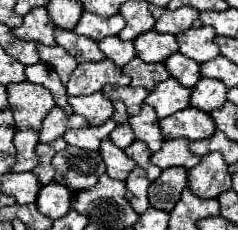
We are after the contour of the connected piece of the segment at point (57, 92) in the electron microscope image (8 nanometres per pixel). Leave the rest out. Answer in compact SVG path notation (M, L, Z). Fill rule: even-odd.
M37 62L37 64L31 64L31 66L25 66L25 76L27 76L29 82L41 84L41 86L45 86L47 90L51 90L57 106L61 106L63 110L71 108L71 104L67 102L65 86L61 84L61 80L59 80L59 76L55 74L55 70L51 70L47 64Z

